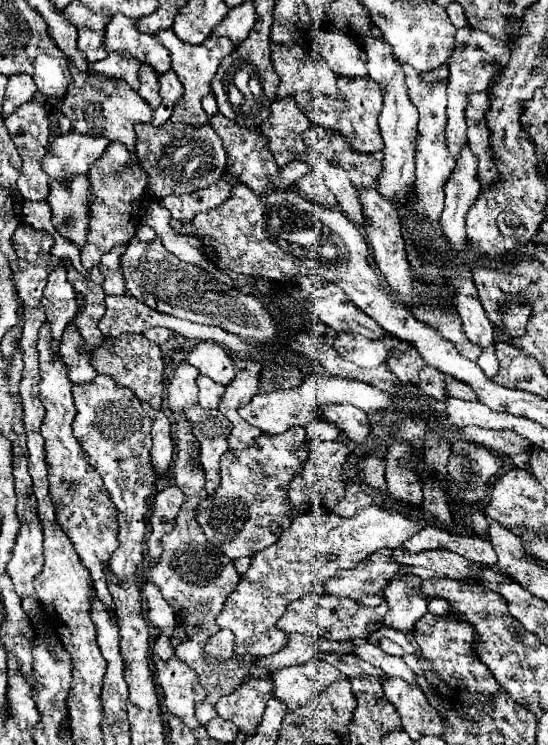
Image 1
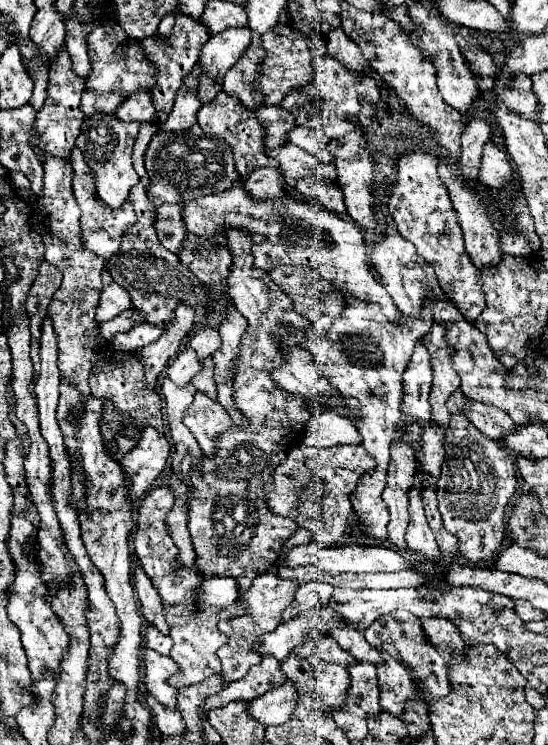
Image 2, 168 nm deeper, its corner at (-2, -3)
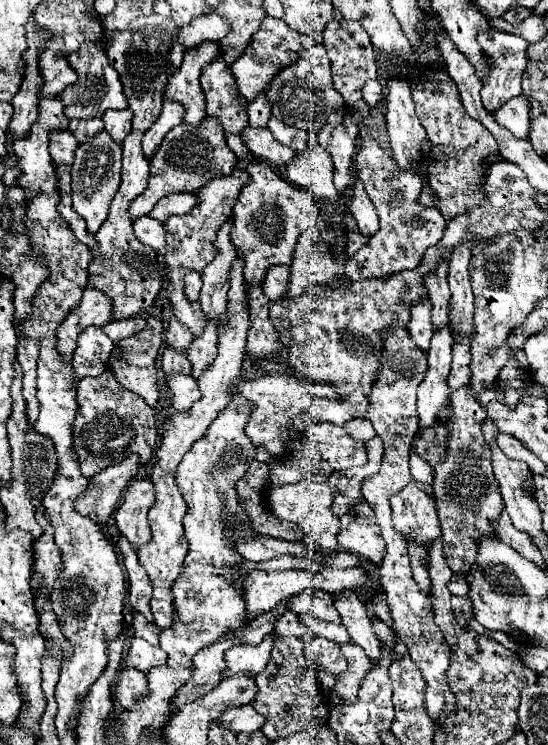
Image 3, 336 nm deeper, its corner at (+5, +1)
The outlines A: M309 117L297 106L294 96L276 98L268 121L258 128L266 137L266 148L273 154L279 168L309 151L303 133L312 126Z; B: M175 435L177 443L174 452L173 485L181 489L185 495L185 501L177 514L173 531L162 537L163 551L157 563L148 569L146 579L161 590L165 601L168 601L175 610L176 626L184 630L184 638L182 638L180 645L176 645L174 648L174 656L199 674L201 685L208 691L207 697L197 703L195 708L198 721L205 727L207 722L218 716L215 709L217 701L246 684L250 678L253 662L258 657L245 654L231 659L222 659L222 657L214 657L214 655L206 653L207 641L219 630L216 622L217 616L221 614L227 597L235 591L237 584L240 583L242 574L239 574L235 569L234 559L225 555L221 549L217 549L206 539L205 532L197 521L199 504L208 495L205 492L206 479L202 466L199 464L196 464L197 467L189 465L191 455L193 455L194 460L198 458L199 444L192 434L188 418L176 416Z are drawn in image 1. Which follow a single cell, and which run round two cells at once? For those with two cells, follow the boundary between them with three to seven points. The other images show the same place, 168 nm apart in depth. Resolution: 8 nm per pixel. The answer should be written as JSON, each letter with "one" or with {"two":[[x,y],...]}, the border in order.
{"A":"one","B":"one"}

